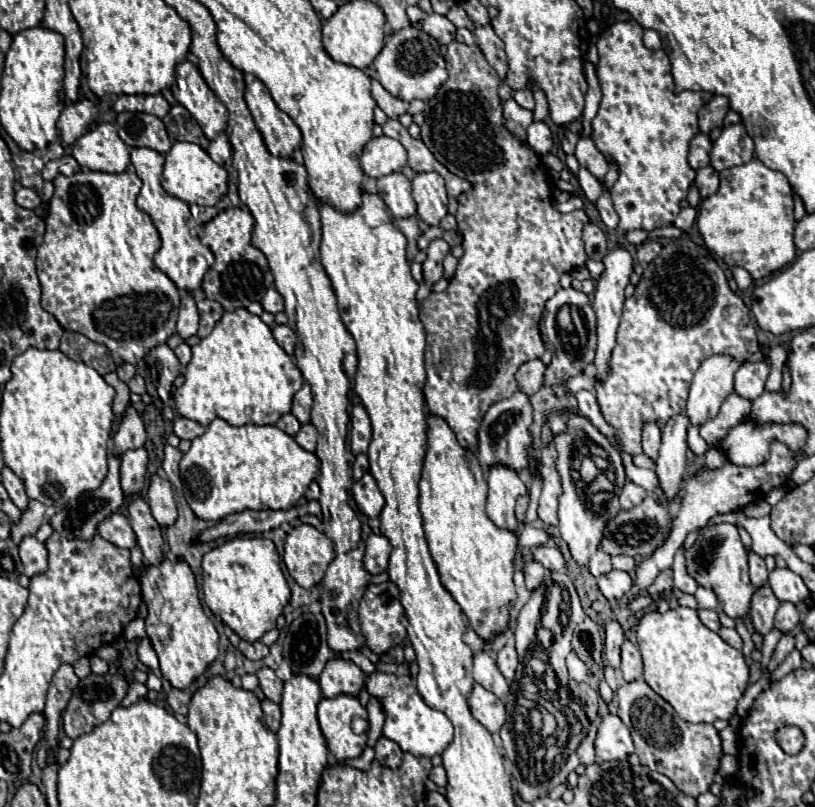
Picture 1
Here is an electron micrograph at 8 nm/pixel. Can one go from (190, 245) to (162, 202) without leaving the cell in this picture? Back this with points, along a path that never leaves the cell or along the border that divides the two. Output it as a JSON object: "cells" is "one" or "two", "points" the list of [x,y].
{"cells":"one","points":[[191,244],[178,218]]}

